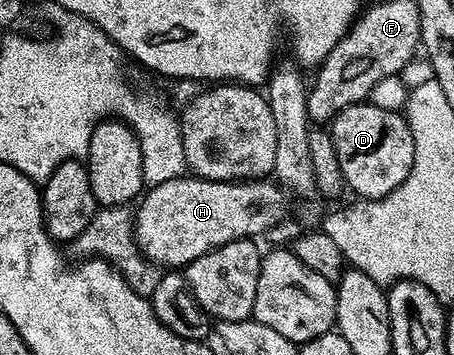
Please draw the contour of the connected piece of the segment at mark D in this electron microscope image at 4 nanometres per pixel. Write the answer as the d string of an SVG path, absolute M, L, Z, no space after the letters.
M368 101L356 103L340 111L327 130L333 136L335 157L339 157L346 188L353 190L354 196L382 199L391 189L407 181L407 173L411 173L415 161L415 141L401 111L379 109L379 105Z

